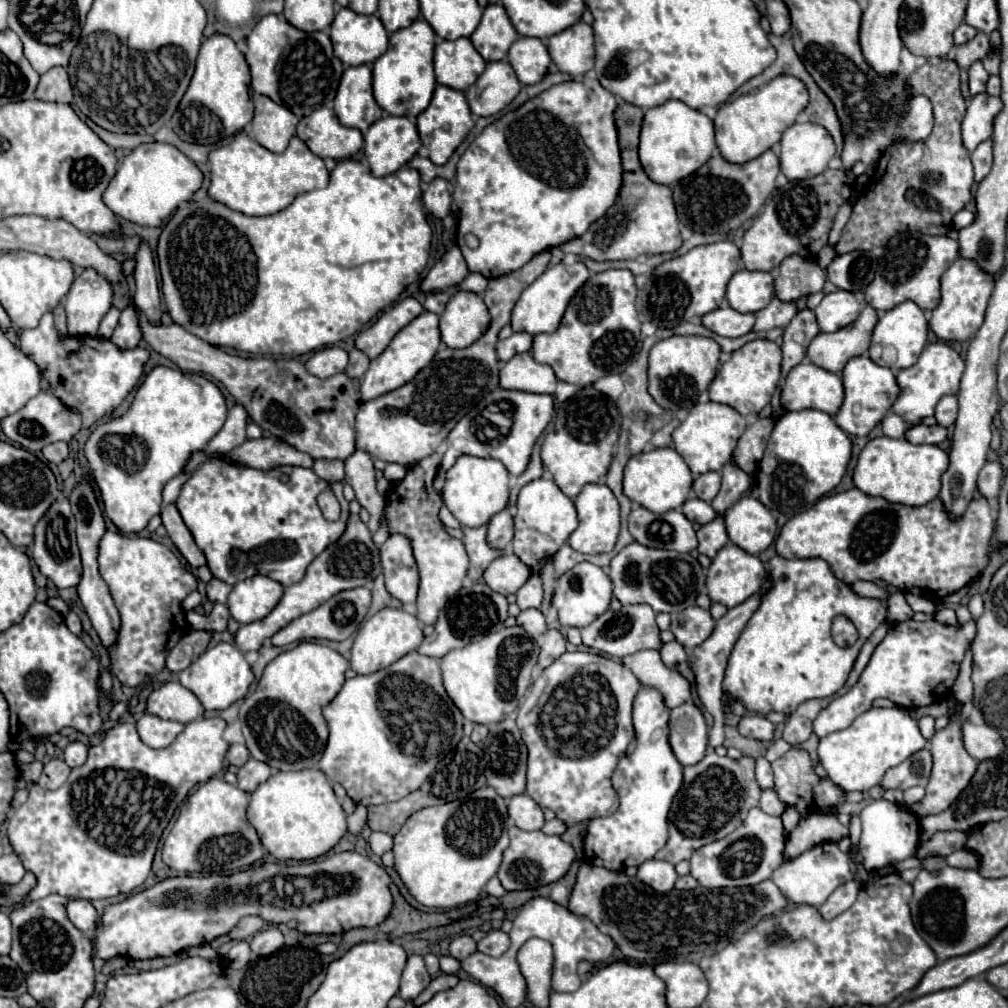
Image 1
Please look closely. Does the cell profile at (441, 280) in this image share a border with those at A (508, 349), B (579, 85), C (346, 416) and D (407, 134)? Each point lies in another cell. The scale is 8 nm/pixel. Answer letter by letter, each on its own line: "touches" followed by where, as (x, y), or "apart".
A: apart
B: touches (462, 256)
C: apart
D: apart

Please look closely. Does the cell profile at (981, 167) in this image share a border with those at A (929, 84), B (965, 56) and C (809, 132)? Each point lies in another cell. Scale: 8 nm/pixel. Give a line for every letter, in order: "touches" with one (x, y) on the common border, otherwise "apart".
A: touches (972, 167)
B: apart
C: apart

